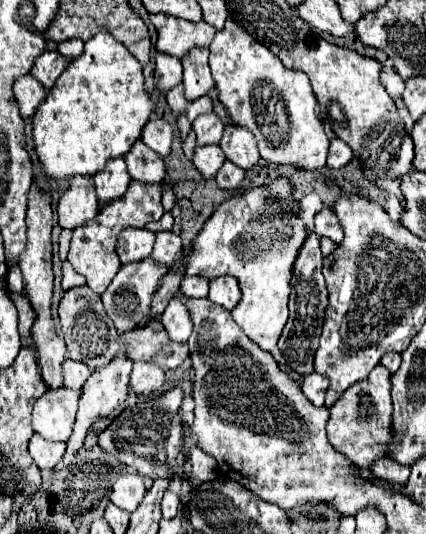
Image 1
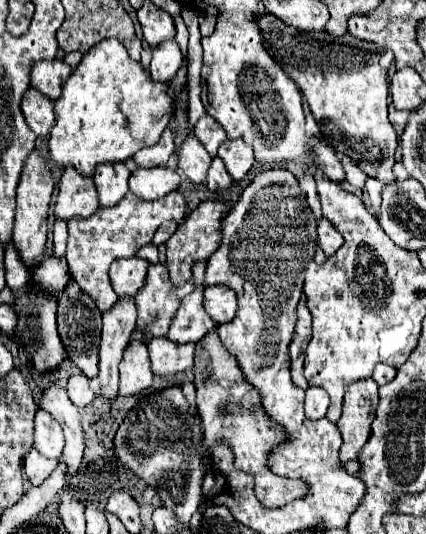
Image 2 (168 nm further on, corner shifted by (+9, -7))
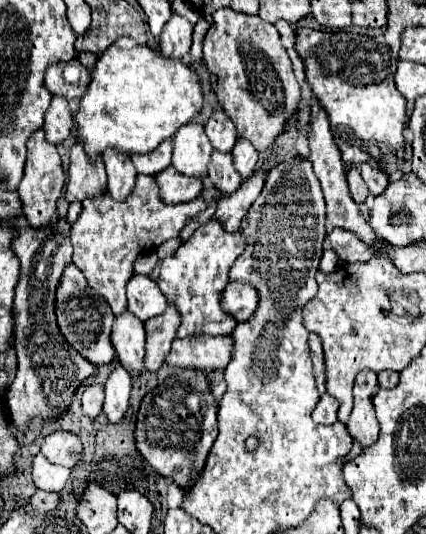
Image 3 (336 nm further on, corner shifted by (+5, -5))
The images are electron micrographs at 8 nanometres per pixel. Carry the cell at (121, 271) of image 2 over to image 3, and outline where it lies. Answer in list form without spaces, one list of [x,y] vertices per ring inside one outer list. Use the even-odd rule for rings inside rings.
[[[133,275],[131,281],[127,281],[127,301],[129,311],[139,317],[141,321],[147,321],[149,317],[155,317],[165,311],[167,299],[157,289],[159,285],[147,277],[147,275]]]

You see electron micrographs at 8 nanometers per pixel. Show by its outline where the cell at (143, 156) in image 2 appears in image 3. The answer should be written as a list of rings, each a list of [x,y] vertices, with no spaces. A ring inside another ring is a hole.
[[[167,139],[167,141],[161,141],[159,147],[153,149],[151,153],[145,153],[145,155],[133,153],[131,161],[139,173],[155,175],[171,165],[171,149],[173,149],[173,139]]]

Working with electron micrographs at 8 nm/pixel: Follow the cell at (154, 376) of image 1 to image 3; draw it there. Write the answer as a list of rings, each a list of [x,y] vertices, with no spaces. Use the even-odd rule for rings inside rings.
[[[129,311],[123,315],[115,317],[113,331],[111,331],[111,341],[121,355],[121,365],[131,373],[131,375],[141,375],[145,373],[143,369],[143,357],[145,357],[145,329],[143,323]]]

